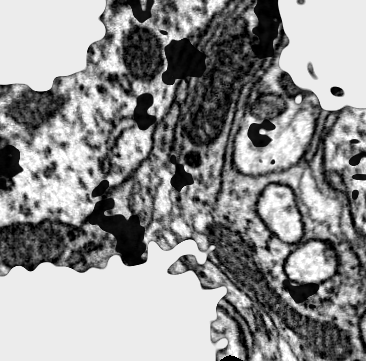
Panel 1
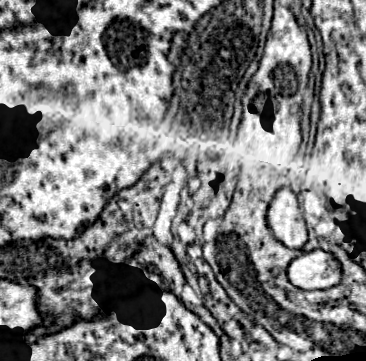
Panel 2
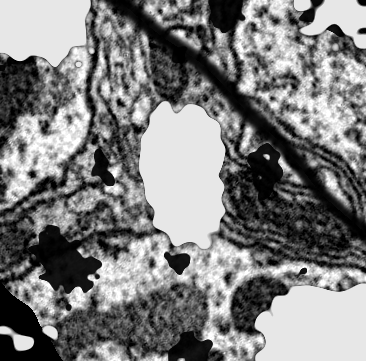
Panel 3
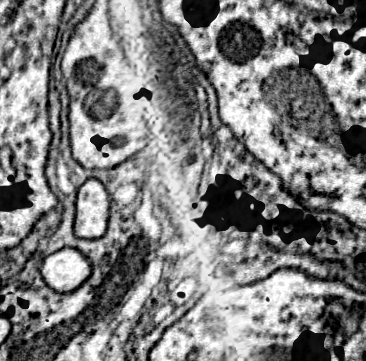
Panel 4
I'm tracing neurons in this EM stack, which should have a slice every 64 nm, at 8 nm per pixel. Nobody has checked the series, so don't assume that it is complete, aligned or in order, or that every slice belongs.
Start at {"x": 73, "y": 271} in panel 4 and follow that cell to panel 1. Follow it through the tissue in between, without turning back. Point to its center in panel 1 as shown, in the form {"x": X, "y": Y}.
{"x": 312, "y": 263}

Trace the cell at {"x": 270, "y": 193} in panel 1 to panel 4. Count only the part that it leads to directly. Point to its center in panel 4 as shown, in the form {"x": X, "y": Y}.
{"x": 92, "y": 202}

